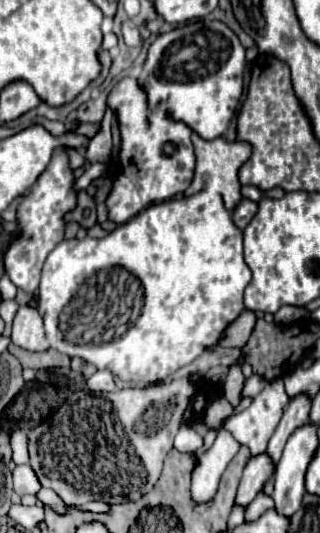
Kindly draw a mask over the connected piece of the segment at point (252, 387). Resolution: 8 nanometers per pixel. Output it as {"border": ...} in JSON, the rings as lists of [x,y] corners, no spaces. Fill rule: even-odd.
{"border":[[[251,375],[249,379],[245,379],[245,385],[241,389],[241,399],[243,397],[255,397],[263,387],[265,387],[265,379],[259,375]]]}

